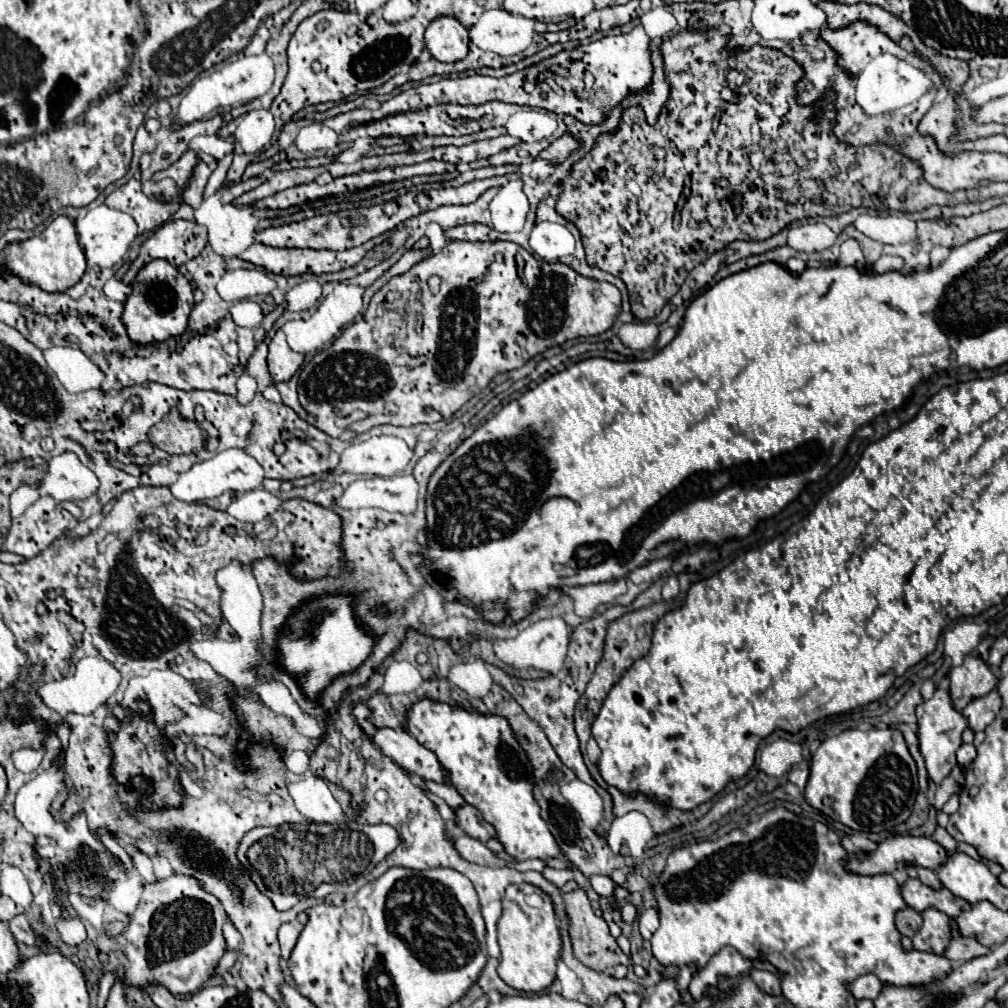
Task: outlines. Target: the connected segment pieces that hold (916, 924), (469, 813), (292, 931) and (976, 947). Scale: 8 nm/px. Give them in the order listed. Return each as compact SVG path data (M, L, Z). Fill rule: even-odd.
M904 908L904 910L896 912L896 928L898 928L898 932L902 936L912 938L914 932L920 928L920 924L922 924L922 918L920 918L920 914L916 910Z
M462 804L460 808L454 808L454 812L456 812L458 826L462 826L468 836L472 836L472 838L476 838L480 842L486 842L488 838L494 838L496 836L494 828L470 804Z
M292 920L292 922L286 922L280 926L280 932L278 932L278 940L280 940L280 948L282 948L282 958L288 960L290 958L290 952L302 932L304 924L298 922L298 920Z
M956 936L948 942L948 948L944 952L946 958L950 960L972 960L972 958L978 958L978 956L984 956L988 954L988 948L978 944L976 940L972 938L962 938L962 936Z

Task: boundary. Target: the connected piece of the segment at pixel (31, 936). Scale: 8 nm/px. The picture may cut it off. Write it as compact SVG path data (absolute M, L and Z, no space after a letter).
M24 914L14 916L14 918L8 922L8 928L10 928L10 932L12 932L12 936L14 936L16 940L30 942L30 946L38 942L38 938L36 938L36 934L30 930L30 924L28 924L28 920L26 920Z

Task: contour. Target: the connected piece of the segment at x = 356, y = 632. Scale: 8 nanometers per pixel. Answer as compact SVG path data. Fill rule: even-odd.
M326 596L306 602L288 618L284 634L278 640L282 666L302 684L308 698L316 698L334 676L356 670L372 652L374 640L358 626L350 598Z

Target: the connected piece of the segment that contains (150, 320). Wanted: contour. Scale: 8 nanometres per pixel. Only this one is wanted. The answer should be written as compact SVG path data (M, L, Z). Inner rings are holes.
M152 260L146 264L132 284L132 294L128 296L122 314L122 322L126 324L130 340L136 344L150 344L180 336L186 330L188 316L194 308L192 292L190 280L180 274L176 266L168 264L166 260Z

